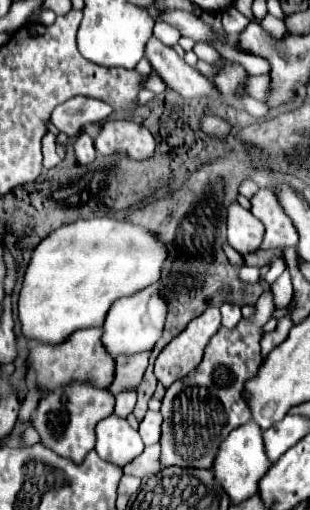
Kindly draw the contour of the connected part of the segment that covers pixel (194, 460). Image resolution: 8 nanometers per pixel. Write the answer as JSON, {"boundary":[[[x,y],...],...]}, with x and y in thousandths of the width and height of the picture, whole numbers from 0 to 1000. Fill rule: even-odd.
{"boundary":[[[877,571],[845,575],[832,598],[845,598],[845,606],[826,606],[806,625],[781,625],[755,645],[710,641],[665,676],[652,712],[619,731],[574,743],[568,751],[555,751],[555,759],[535,763],[535,775],[523,782],[529,829],[516,861],[516,904],[529,916],[684,916],[684,892],[697,892],[710,865],[723,865],[723,857],[735,857],[748,841],[806,825],[800,794],[787,794],[781,767],[787,747],[826,735],[826,724],[845,708],[839,661],[852,633],[884,614]]]}

